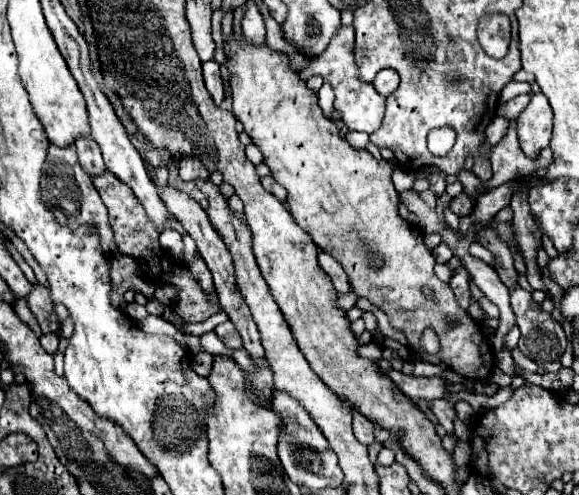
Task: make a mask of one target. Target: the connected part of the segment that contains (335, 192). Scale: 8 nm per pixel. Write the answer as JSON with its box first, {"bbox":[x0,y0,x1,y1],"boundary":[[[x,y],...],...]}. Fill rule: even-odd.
{"bbox":[224,36,494,380],"boundary":[[[234,36],[224,38],[224,54],[226,54],[226,62],[228,62],[228,72],[230,72],[232,112],[234,112],[234,116],[244,124],[244,132],[252,138],[252,142],[254,142],[254,144],[260,148],[260,152],[264,154],[264,164],[268,164],[268,168],[270,168],[270,172],[272,172],[272,178],[288,190],[288,200],[286,200],[286,202],[288,202],[288,210],[290,210],[290,214],[294,216],[296,224],[298,224],[304,232],[308,232],[308,234],[312,236],[312,240],[314,240],[314,244],[316,244],[318,248],[322,248],[324,252],[328,252],[334,260],[338,260],[338,262],[342,264],[342,268],[344,268],[346,274],[350,276],[352,290],[354,290],[358,296],[368,298],[368,300],[370,300],[374,306],[378,306],[380,310],[384,310],[384,312],[388,314],[388,318],[390,318],[392,328],[404,332],[406,338],[408,338],[408,344],[410,344],[414,350],[422,350],[422,346],[420,346],[420,336],[422,336],[422,332],[424,332],[426,328],[432,328],[432,330],[436,332],[436,336],[438,336],[438,340],[440,340],[440,350],[438,350],[438,354],[426,354],[426,352],[424,352],[424,360],[434,362],[434,364],[436,364],[436,362],[446,362],[454,372],[458,372],[458,374],[462,374],[462,376],[466,376],[466,378],[472,378],[472,380],[474,380],[474,378],[486,378],[486,376],[490,374],[490,370],[492,370],[492,364],[494,364],[492,358],[480,358],[480,356],[486,352],[486,338],[484,338],[480,326],[466,314],[466,310],[462,310],[462,308],[458,306],[458,302],[456,302],[456,298],[454,298],[454,294],[452,294],[452,288],[450,288],[446,282],[442,282],[442,280],[438,280],[438,278],[434,276],[434,270],[432,270],[432,268],[434,268],[436,262],[434,262],[432,252],[430,252],[430,250],[426,248],[426,244],[424,244],[424,234],[422,234],[422,230],[420,230],[418,226],[406,222],[406,220],[398,214],[400,200],[398,200],[398,192],[396,192],[396,188],[394,188],[394,184],[392,184],[392,180],[390,180],[390,176],[392,176],[390,164],[384,162],[384,160],[378,162],[378,160],[374,160],[374,156],[372,156],[370,152],[366,152],[366,150],[356,150],[356,148],[352,148],[352,146],[348,144],[348,140],[340,134],[336,122],[332,122],[330,118],[326,118],[326,116],[322,114],[322,110],[320,110],[320,106],[318,106],[318,94],[312,92],[312,90],[306,86],[306,82],[302,82],[302,78],[298,76],[298,72],[294,72],[294,70],[290,68],[290,60],[288,60],[286,54],[272,50],[268,44],[252,44],[252,42],[248,42],[246,38],[234,40]],[[422,286],[430,286],[430,288],[434,288],[434,292],[438,292],[434,304],[432,304],[432,302],[426,304],[426,298],[424,298],[422,292],[420,292]],[[432,314],[436,314],[438,318],[456,318],[456,320],[458,320],[458,326],[456,326],[454,330],[448,330],[446,322],[434,320]]]}

